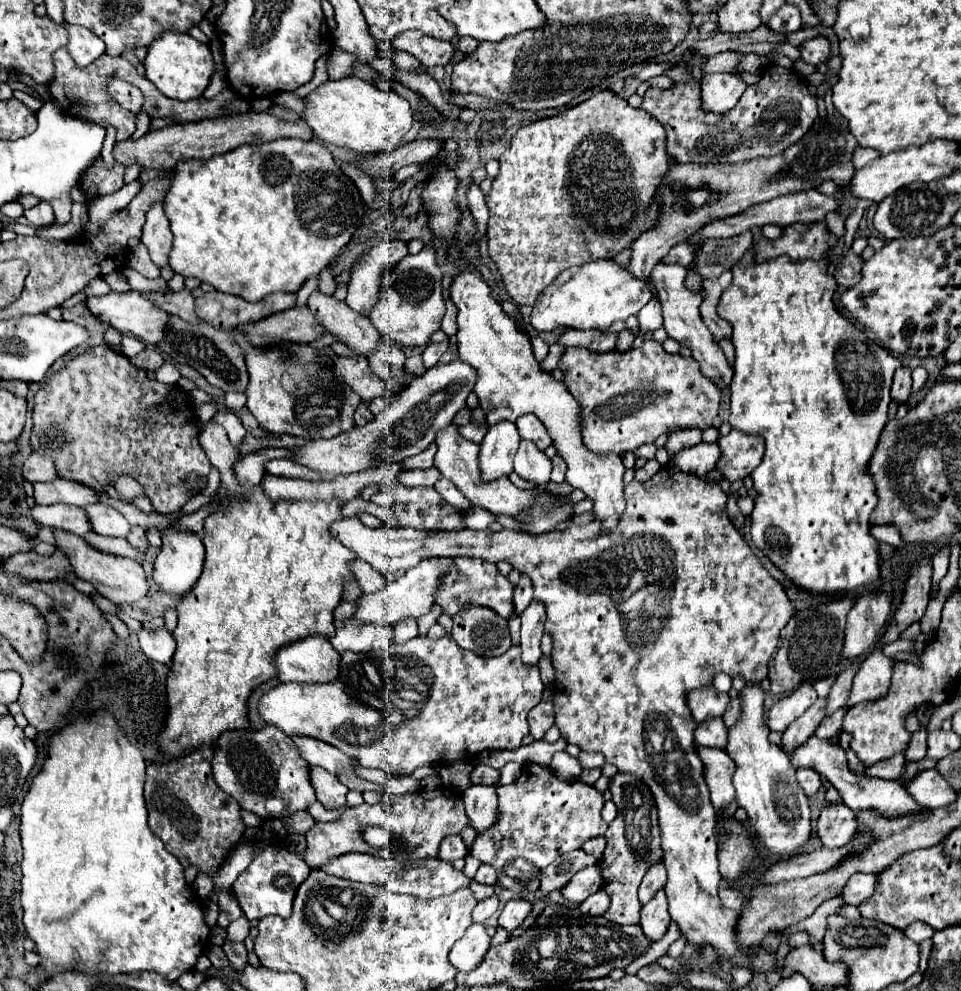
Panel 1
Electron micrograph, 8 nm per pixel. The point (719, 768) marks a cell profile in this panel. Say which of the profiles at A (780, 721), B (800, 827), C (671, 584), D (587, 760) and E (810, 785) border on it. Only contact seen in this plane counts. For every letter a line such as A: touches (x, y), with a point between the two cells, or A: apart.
A: apart
B: touches (734, 772)
C: touches (706, 781)
D: apart
E: apart

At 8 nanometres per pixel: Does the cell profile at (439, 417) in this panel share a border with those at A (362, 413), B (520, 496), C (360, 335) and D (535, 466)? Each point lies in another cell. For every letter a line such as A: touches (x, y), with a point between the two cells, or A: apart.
A: touches (366, 423)
B: touches (441, 430)
C: apart
D: apart

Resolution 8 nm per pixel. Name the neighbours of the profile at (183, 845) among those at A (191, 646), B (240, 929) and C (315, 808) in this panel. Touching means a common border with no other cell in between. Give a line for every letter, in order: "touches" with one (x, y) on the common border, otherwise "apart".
A: touches (183, 754)
B: apart
C: apart

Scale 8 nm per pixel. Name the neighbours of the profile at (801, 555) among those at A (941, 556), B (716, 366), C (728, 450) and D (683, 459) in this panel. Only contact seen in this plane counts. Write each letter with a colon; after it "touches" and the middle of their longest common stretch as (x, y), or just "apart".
A: apart
B: touches (731, 376)
C: touches (763, 443)
D: apart

